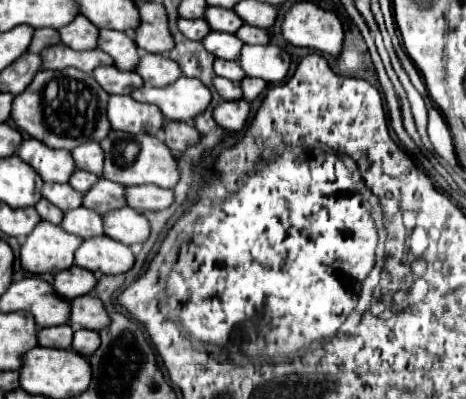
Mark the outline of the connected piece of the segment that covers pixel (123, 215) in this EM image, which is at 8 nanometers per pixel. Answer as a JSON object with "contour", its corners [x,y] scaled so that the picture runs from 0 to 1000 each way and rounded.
{"contour":[[[275,516],[236,526],[236,536],[219,541],[219,556],[223,556],[223,586],[240,591],[240,602],[253,602],[270,617],[305,612],[322,586],[318,551]]]}

